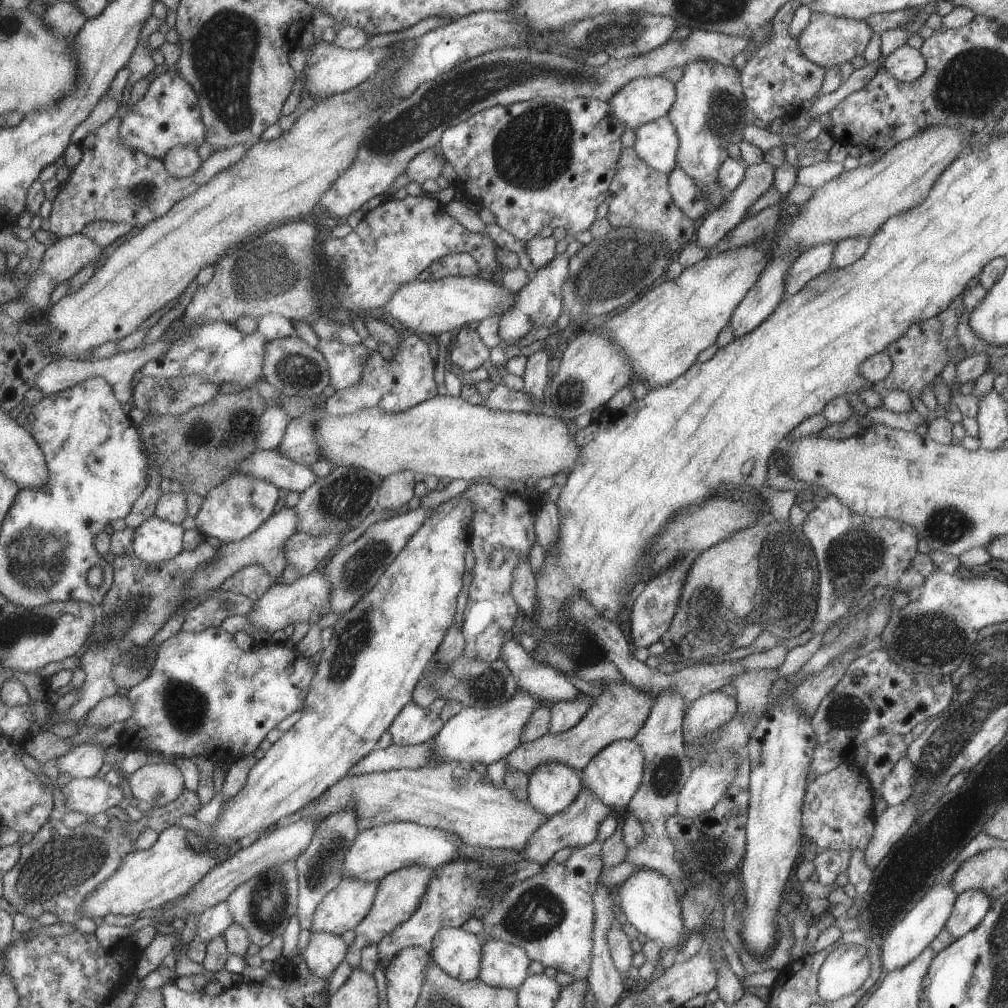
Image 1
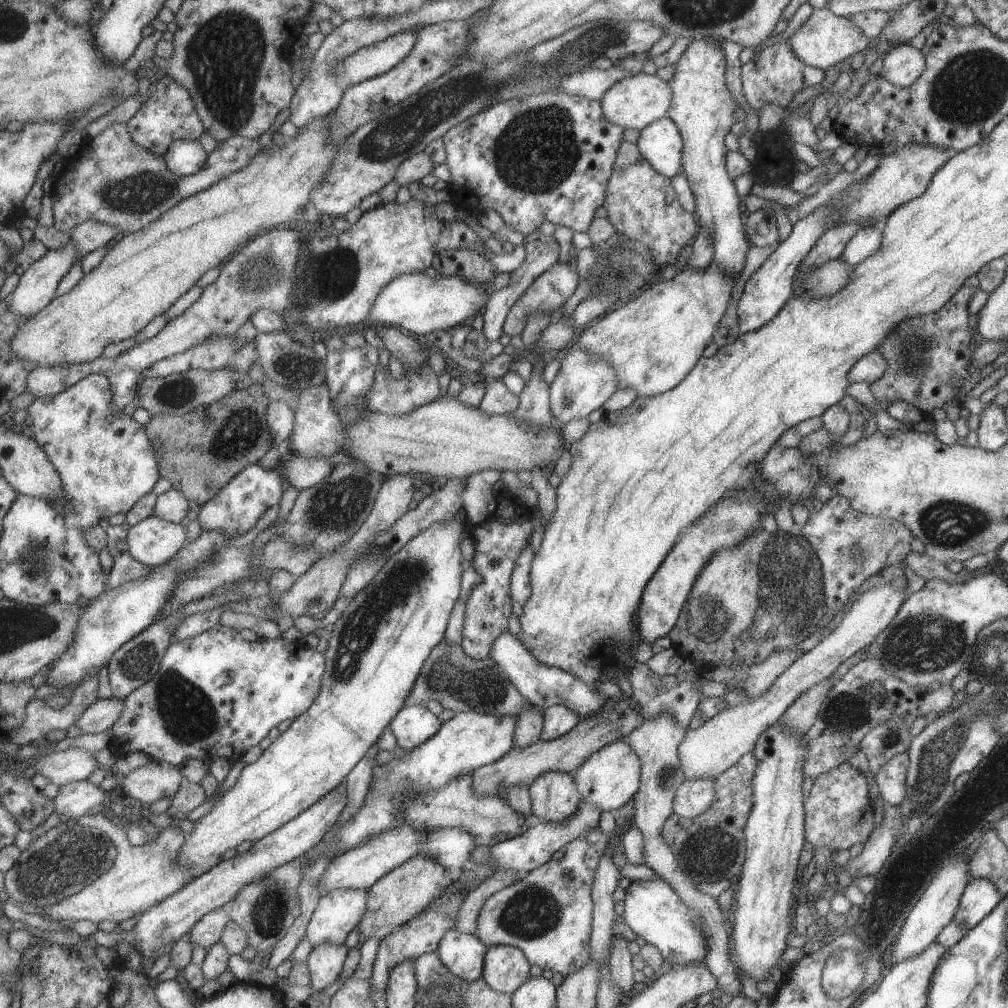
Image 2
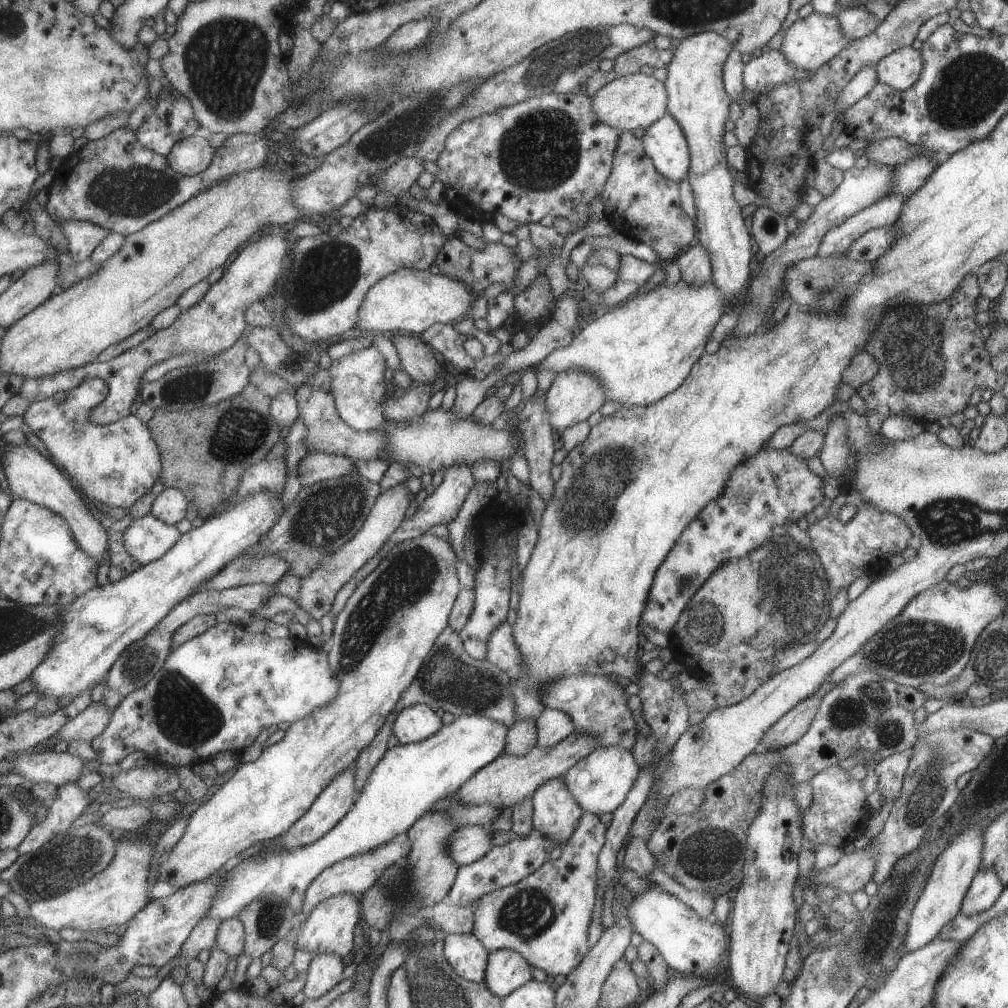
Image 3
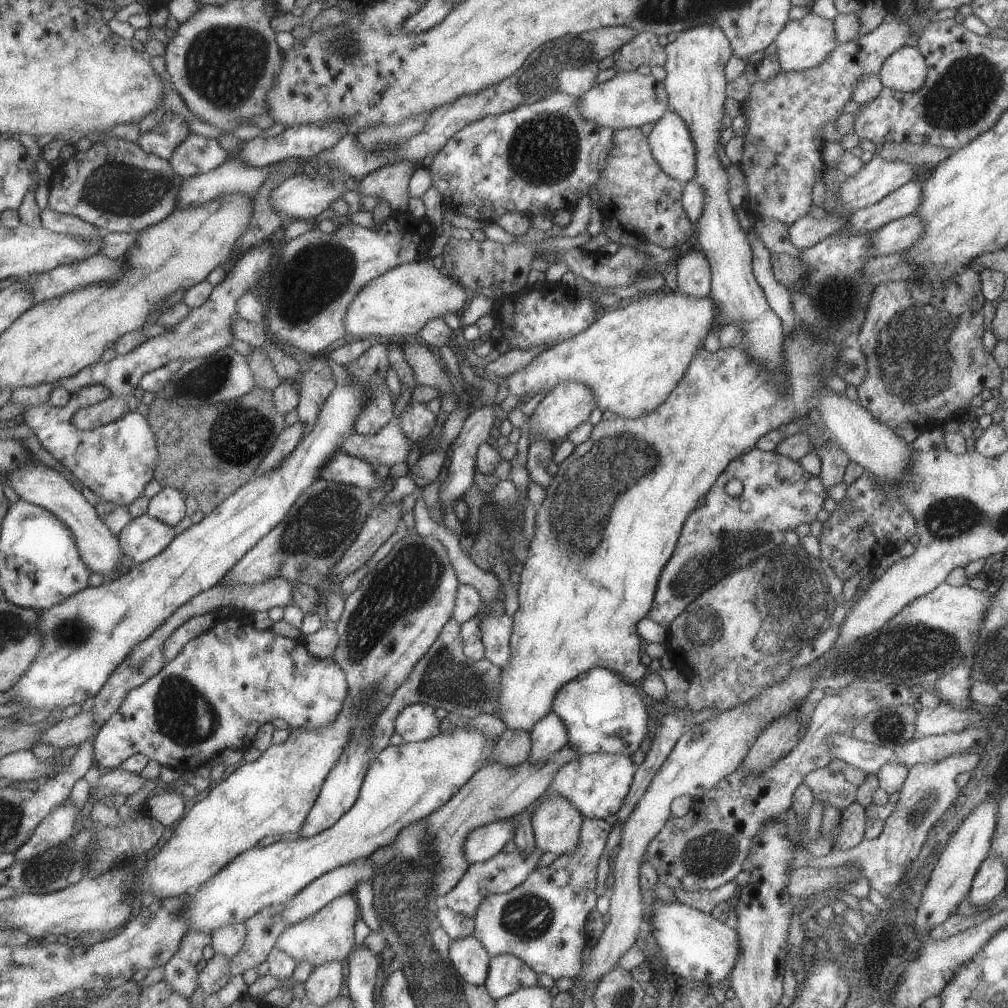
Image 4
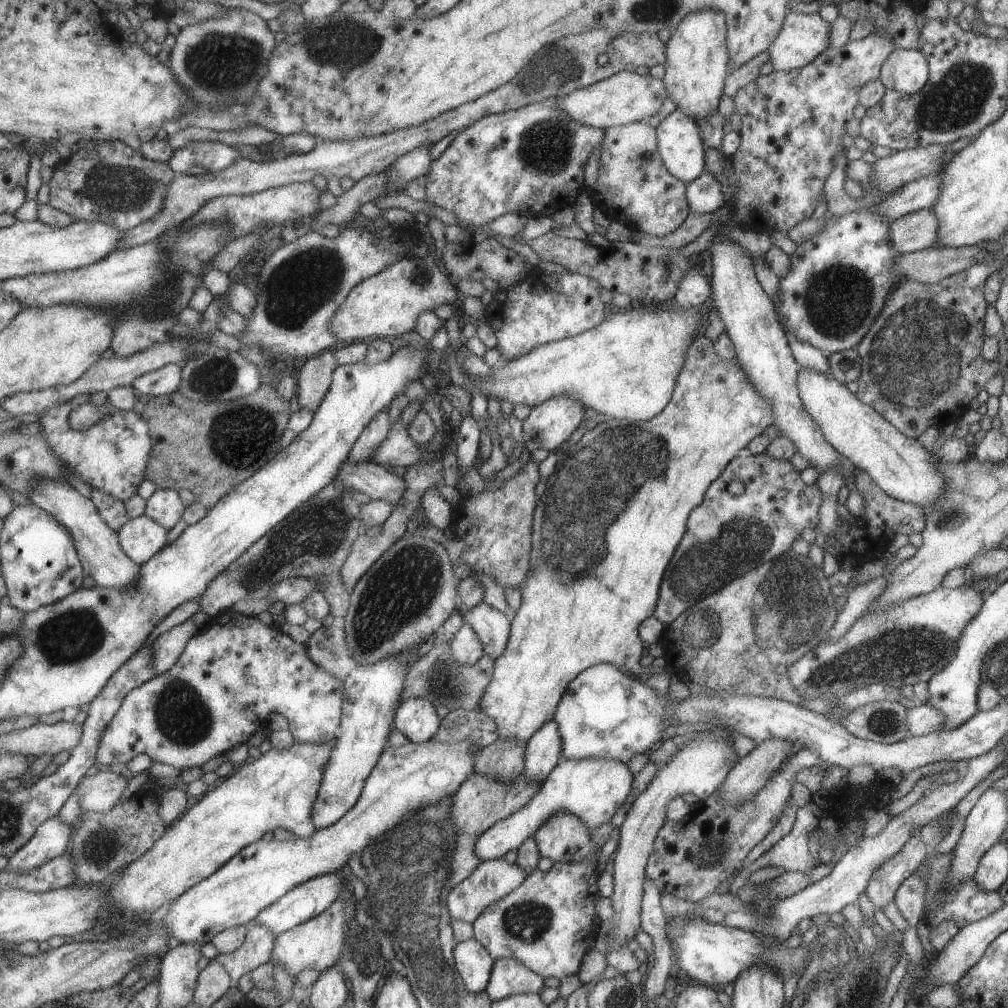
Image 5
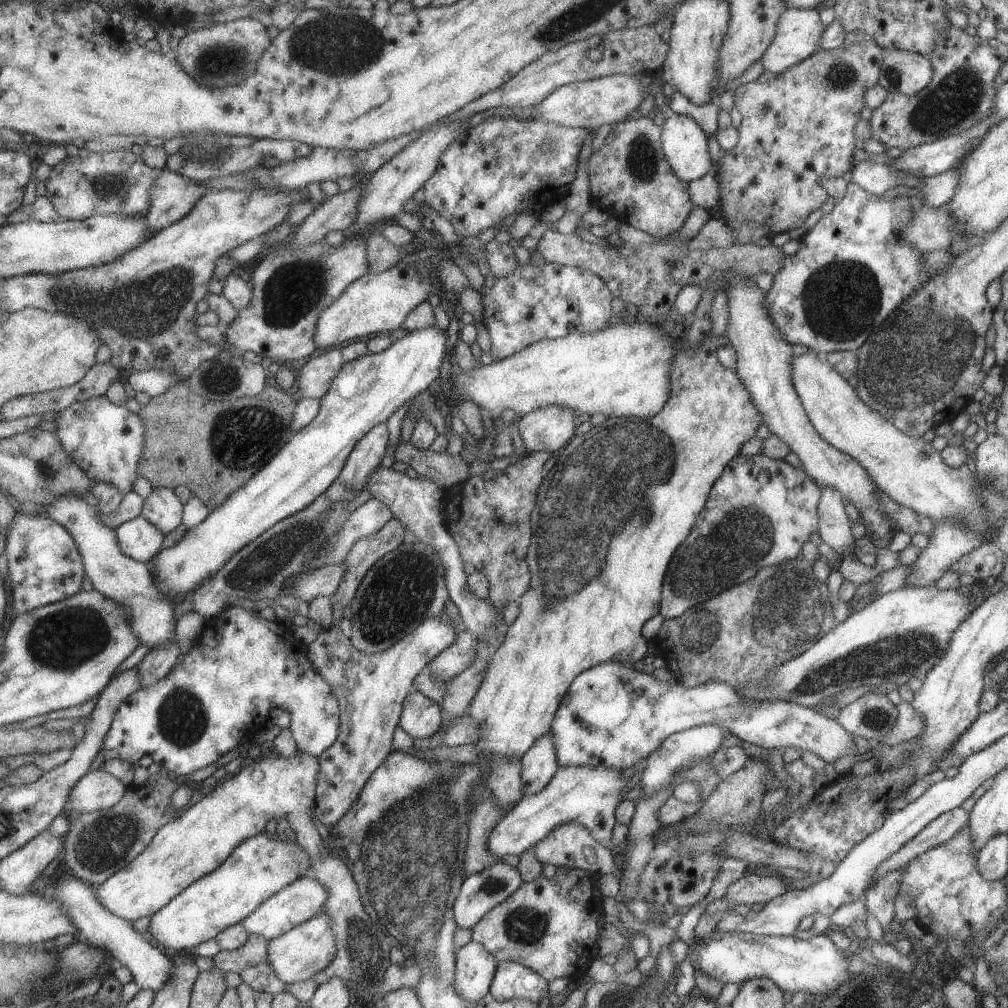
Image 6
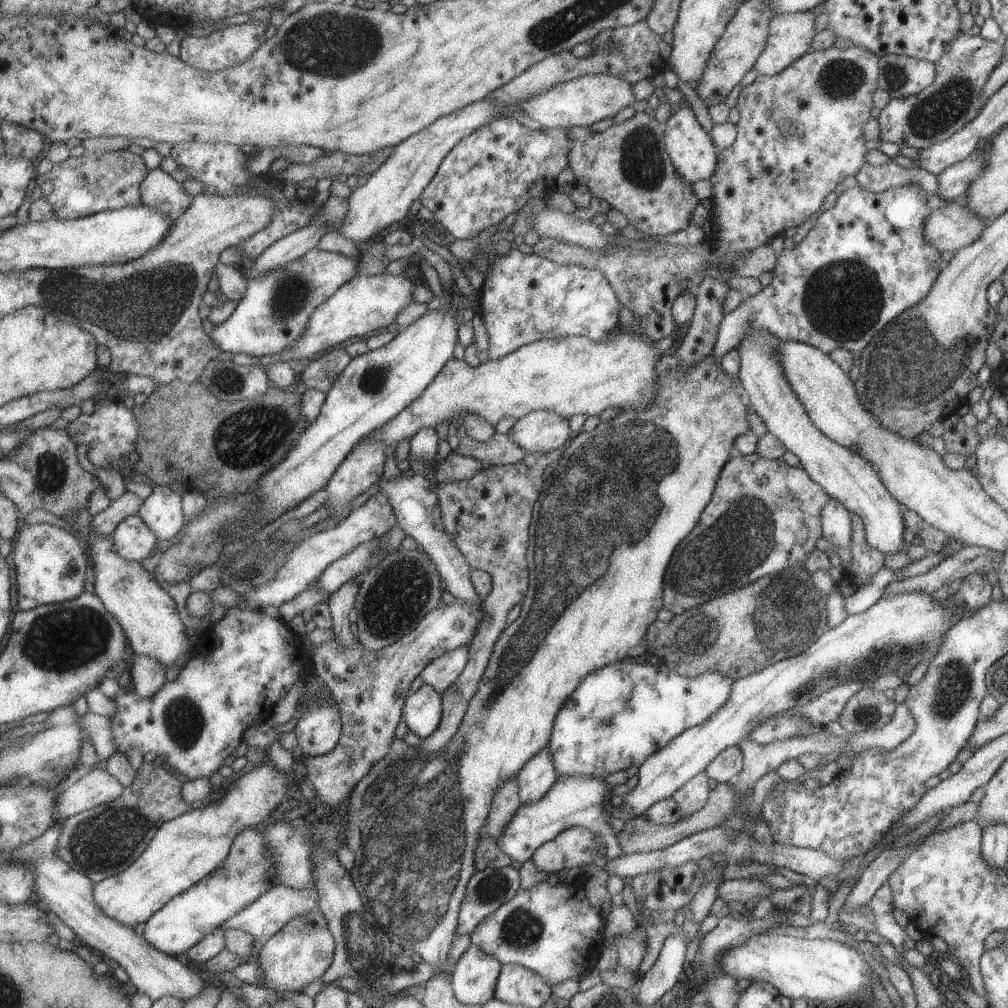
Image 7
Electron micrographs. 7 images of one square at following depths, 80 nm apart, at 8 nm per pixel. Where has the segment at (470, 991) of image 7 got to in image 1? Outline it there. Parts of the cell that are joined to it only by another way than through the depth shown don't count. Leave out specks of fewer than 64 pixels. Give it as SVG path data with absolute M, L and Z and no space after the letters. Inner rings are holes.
M443 927L431 939L430 960L459 983L478 978L481 938L461 927Z

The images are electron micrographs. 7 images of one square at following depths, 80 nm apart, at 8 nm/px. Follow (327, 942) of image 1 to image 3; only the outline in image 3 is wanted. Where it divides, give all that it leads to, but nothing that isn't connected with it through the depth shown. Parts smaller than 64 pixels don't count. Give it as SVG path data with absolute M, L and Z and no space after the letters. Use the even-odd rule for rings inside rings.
M321 953L309 958L306 981L301 990L305 998L319 998L345 978L341 972L346 963L346 959L331 953Z

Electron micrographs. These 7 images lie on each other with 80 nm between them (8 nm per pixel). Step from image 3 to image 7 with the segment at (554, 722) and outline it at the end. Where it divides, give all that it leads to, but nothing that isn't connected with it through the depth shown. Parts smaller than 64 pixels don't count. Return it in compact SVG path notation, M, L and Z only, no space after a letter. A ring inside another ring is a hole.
M545 747L537 751L516 774L520 804L539 800L557 777L549 749Z

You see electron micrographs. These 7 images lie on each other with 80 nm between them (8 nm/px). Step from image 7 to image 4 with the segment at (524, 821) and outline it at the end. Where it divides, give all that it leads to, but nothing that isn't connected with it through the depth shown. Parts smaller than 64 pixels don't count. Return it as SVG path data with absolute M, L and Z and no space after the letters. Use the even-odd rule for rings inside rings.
M596 752L595 754L582 754L573 757L567 764L563 764L555 774L553 780L549 782L547 790L557 792L583 818L595 818L595 820L604 820L608 816L616 814L621 808L623 799L629 790L634 766L629 756L619 754L607 754ZM510 819L491 822L471 830L465 836L461 850L469 863L481 863L501 852L509 840L513 840L513 822Z

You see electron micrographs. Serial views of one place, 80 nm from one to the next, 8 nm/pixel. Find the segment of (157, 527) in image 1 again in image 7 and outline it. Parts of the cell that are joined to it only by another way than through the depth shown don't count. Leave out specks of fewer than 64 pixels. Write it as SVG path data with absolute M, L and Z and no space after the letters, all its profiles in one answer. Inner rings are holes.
M127 515L111 534L114 551L128 561L143 560L152 554L157 544L157 537L137 516Z

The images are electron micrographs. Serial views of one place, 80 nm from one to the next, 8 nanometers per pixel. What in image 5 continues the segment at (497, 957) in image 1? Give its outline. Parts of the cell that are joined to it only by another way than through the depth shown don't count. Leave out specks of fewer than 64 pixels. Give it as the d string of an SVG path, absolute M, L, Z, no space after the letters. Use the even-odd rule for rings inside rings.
M513 958L493 959L489 982L484 992L491 1001L517 994L540 994L543 978Z

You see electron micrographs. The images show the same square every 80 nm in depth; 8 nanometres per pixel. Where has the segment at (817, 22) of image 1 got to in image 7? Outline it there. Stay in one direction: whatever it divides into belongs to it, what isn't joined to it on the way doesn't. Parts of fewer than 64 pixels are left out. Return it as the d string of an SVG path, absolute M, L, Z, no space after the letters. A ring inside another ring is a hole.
M811 11L777 13L769 21L769 32L763 52L757 57L757 75L771 76L809 52L815 36Z

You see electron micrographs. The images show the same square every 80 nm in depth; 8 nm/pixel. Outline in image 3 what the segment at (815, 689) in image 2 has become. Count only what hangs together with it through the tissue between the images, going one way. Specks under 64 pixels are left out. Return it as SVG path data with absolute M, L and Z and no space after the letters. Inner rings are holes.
M811 693L783 713L765 730L754 752L775 752L795 742L809 728L820 700L819 694Z

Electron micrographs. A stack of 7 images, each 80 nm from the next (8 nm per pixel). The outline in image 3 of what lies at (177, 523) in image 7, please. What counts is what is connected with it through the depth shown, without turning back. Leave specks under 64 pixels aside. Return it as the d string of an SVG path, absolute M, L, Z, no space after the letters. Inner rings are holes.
M165 487L156 497L150 506L149 514L170 525L179 522L187 512L185 495L173 487Z

